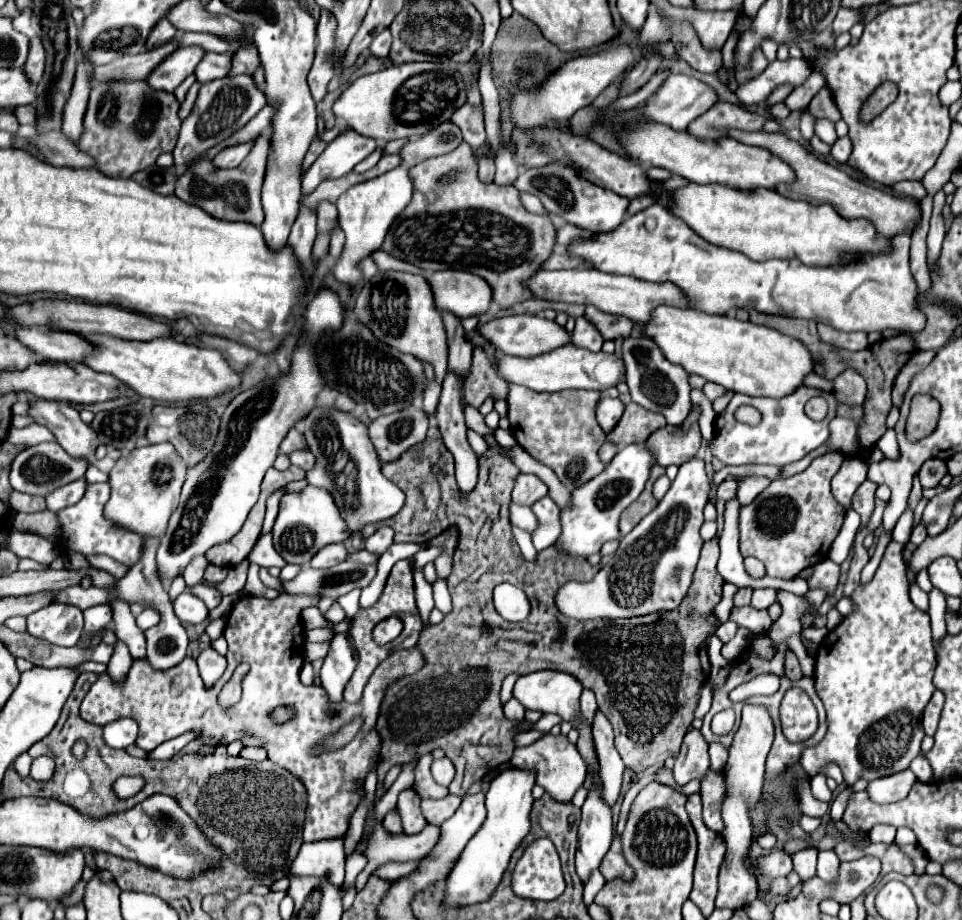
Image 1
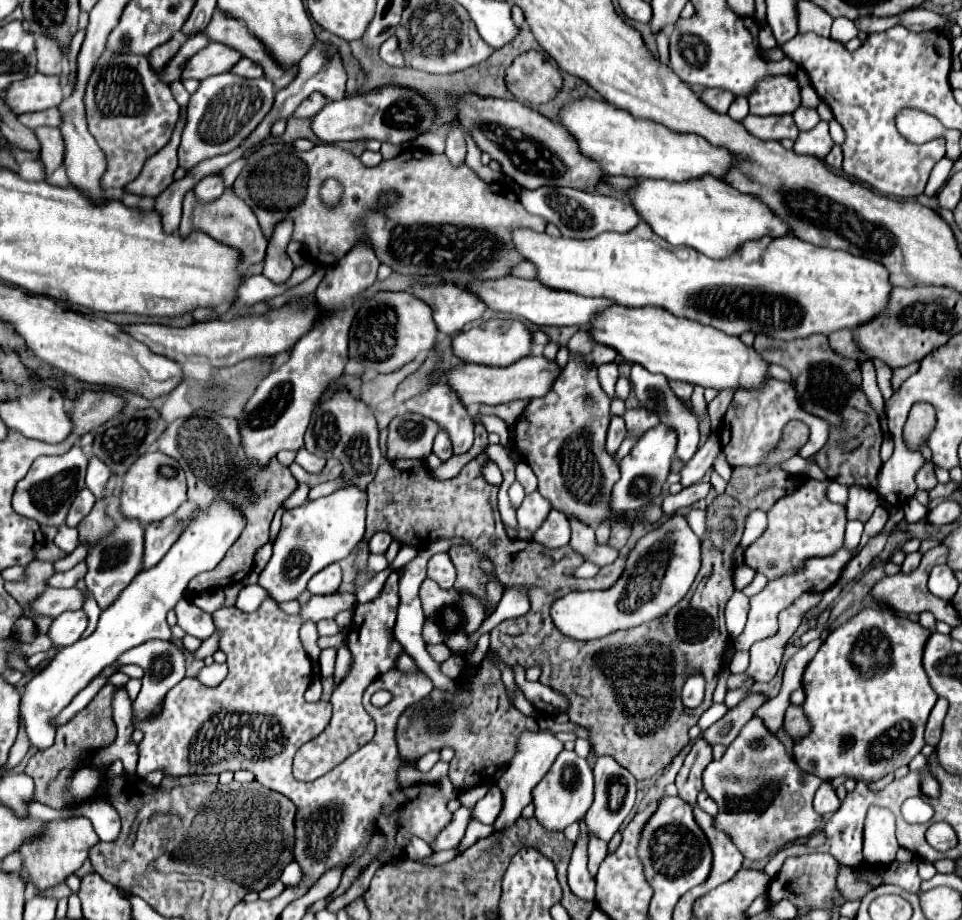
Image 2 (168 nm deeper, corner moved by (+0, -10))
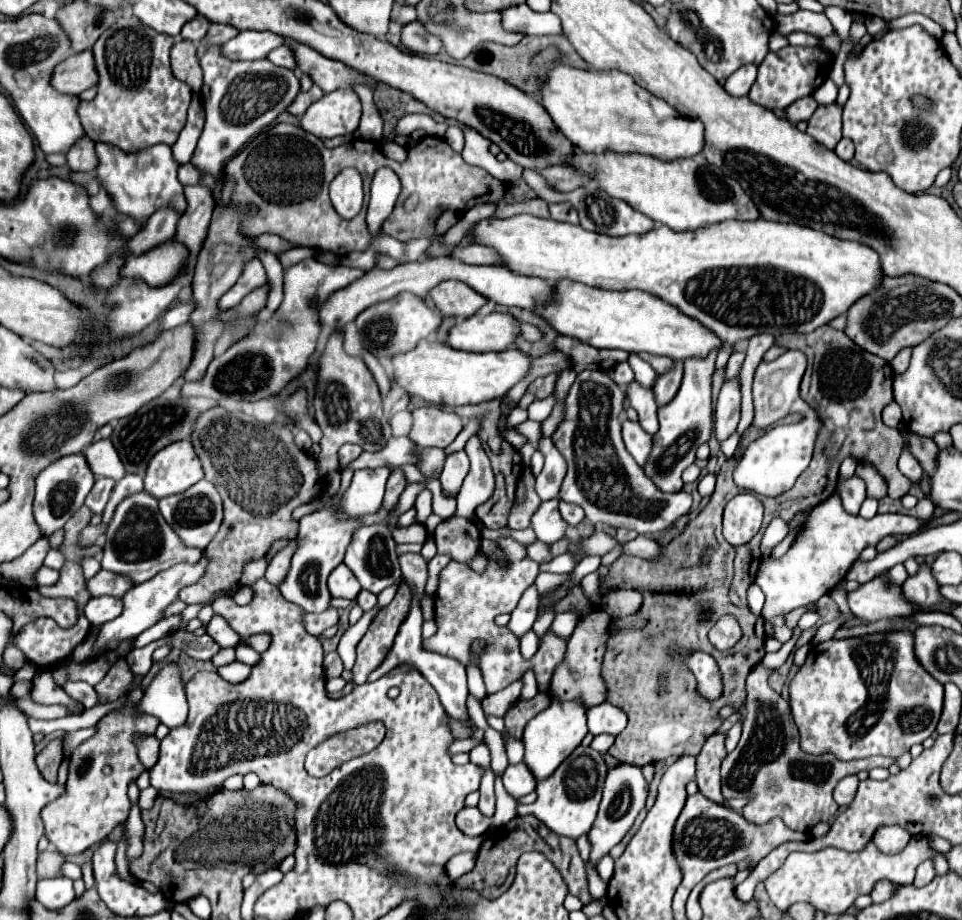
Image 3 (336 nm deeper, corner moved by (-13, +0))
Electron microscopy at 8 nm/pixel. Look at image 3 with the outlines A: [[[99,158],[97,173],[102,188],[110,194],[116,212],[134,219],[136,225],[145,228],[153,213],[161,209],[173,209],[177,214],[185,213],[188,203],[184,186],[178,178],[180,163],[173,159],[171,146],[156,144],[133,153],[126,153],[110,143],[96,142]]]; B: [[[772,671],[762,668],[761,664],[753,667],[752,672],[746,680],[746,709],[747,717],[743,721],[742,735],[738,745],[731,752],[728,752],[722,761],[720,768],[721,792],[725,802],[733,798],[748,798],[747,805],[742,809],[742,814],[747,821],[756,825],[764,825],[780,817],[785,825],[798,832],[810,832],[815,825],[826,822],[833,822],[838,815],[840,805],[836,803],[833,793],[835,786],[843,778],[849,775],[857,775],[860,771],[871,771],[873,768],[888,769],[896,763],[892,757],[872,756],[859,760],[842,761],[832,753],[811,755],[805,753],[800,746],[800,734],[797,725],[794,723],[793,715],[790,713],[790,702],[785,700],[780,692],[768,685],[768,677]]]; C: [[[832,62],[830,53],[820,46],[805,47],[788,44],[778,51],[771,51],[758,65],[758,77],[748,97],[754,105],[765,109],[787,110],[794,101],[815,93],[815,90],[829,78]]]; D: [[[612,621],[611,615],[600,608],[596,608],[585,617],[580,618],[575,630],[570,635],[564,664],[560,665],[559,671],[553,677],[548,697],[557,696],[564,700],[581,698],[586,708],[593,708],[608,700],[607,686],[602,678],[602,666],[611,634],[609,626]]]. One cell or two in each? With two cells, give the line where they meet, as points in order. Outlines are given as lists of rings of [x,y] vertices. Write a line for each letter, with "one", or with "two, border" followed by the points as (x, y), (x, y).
A: one
B: one
C: one
D: one

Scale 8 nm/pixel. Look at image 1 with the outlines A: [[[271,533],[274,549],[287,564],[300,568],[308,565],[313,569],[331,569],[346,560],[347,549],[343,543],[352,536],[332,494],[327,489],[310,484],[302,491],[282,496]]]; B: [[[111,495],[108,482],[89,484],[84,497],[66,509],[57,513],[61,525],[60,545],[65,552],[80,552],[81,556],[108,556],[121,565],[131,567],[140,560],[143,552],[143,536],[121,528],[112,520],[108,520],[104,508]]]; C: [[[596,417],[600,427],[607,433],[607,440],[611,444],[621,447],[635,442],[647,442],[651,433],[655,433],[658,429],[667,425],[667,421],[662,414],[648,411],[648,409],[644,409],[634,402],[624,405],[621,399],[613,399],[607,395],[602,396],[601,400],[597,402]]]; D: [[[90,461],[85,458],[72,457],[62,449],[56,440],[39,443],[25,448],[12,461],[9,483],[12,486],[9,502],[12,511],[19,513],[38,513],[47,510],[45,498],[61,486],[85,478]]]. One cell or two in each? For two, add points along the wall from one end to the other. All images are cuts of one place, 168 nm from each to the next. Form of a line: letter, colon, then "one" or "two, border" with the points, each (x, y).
A: two, border (342, 543), (327, 544), (308, 564)
B: one
C: two, border (625, 405), (621, 417), (611, 431), (607, 433)
D: two, border (13, 491), (17, 490), (44, 498)

